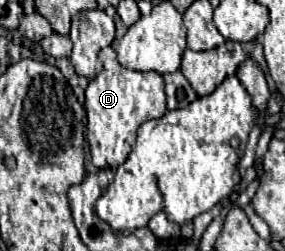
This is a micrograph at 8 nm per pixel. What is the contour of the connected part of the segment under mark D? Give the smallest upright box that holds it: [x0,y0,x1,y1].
[87,48,167,168]

